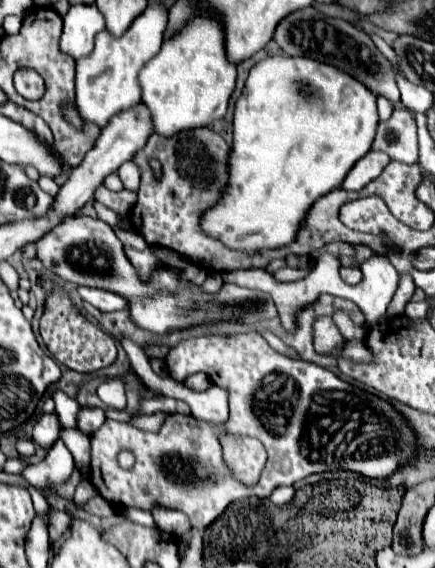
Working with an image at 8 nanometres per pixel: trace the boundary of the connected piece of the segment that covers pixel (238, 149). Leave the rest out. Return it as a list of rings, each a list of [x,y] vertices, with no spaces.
[[[274,55],[262,59],[250,69],[244,91],[236,101],[228,185],[222,189],[218,201],[202,211],[200,229],[208,237],[222,241],[228,249],[242,253],[260,253],[262,249],[294,243],[310,207],[332,189],[338,189],[354,163],[370,151],[376,125],[376,95],[368,93],[362,83],[340,69],[308,57]]]

